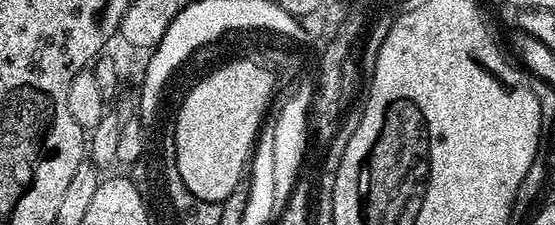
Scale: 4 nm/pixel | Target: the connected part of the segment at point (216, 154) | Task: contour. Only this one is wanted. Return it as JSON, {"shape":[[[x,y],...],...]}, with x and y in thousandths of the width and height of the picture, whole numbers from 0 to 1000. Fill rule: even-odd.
{"shape":[[[434,253],[391,316],[378,320],[333,431],[314,547],[317,707],[321,769],[326,773],[335,840],[342,840],[350,876],[364,876],[364,893],[386,893],[396,911],[434,827],[458,667],[461,604],[468,596],[468,551],[479,511],[476,489],[490,440],[490,356],[494,333],[479,298],[467,298],[445,253]]]}

